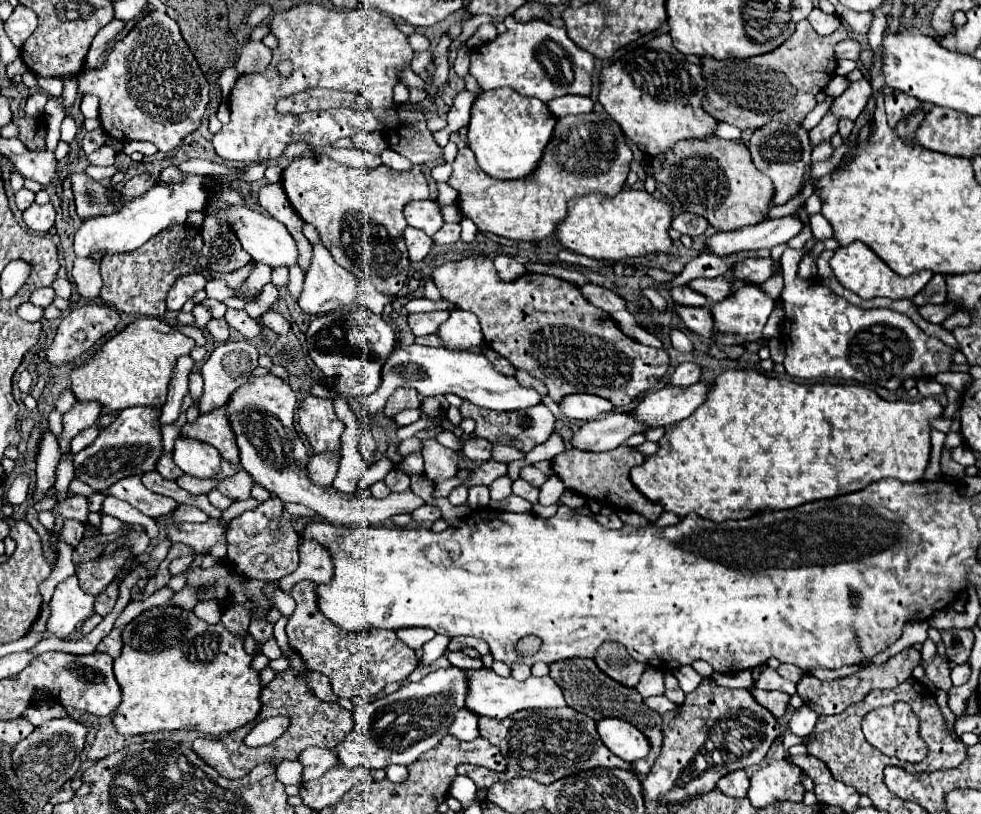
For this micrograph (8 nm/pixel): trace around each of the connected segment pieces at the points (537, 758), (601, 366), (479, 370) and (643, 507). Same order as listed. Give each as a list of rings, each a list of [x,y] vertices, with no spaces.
[[[571,707],[559,709],[537,709],[537,711],[517,711],[507,719],[479,719],[479,735],[491,741],[501,749],[501,755],[507,759],[507,773],[493,773],[485,767],[459,765],[457,775],[467,775],[473,779],[477,789],[487,789],[497,781],[531,777],[543,785],[549,785],[561,777],[583,769],[595,767],[619,767],[633,769],[631,763],[617,759],[599,739],[595,721],[583,713],[573,711]]]
[[[465,257],[459,263],[445,263],[433,271],[433,283],[445,299],[461,309],[473,311],[481,321],[481,331],[487,347],[503,355],[513,363],[515,369],[533,373],[533,377],[543,379],[549,389],[549,397],[559,401],[563,395],[571,393],[591,393],[609,399],[615,407],[629,405],[637,395],[653,389],[655,379],[663,377],[669,369],[669,355],[665,349],[645,347],[635,343],[611,321],[611,317],[593,307],[575,285],[537,273],[525,273],[515,281],[501,281],[487,257]]]
[[[423,345],[395,347],[383,365],[383,383],[379,385],[375,393],[365,397],[363,407],[367,409],[367,413],[371,415],[379,413],[385,407],[387,397],[397,387],[413,387],[423,397],[439,397],[439,395],[455,393],[461,399],[471,401],[473,405],[493,409],[493,411],[517,411],[517,409],[543,403],[543,395],[539,395],[531,387],[519,385],[515,377],[507,377],[495,371],[495,367],[487,361],[485,355],[469,353],[469,351],[455,353],[443,347],[423,347]]]
[[[617,447],[613,451],[605,451],[605,453],[591,453],[591,451],[577,451],[577,449],[567,449],[563,453],[559,453],[551,465],[555,469],[555,473],[561,477],[561,481],[565,483],[567,489],[573,489],[575,493],[583,495],[583,497],[591,497],[599,503],[609,503],[613,507],[619,509],[619,505],[623,509],[629,511],[637,511],[643,517],[647,517],[651,523],[661,515],[661,507],[653,505],[649,499],[641,497],[639,491],[633,487],[631,479],[629,479],[629,471],[633,465],[643,463],[645,457],[637,451],[633,451],[631,447]]]

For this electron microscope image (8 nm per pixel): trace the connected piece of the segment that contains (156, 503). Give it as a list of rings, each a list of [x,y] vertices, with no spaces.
[[[125,477],[119,483],[115,483],[109,493],[121,501],[131,503],[135,509],[139,509],[143,515],[147,517],[163,517],[167,513],[171,513],[177,503],[169,497],[157,495],[153,491],[149,491],[139,477]]]

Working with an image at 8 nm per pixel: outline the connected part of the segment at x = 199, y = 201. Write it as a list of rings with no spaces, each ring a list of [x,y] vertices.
[[[251,163],[241,167],[241,175],[187,175],[179,183],[171,185],[157,185],[145,191],[145,195],[133,197],[133,201],[123,203],[117,213],[91,217],[83,221],[79,231],[75,233],[73,249],[77,257],[89,257],[93,251],[105,251],[105,255],[117,255],[117,253],[131,253],[137,247],[141,247],[145,241],[155,237],[157,233],[181,225],[187,219],[189,211],[205,211],[211,203],[211,193],[215,189],[225,189],[233,185],[233,181],[245,181],[253,183],[263,179],[263,173],[267,169],[267,163]]]

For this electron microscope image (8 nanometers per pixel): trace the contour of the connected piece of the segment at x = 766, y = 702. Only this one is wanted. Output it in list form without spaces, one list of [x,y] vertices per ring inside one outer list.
[[[757,687],[751,689],[751,695],[757,699],[759,705],[763,705],[767,711],[771,711],[777,719],[781,719],[787,711],[789,705],[789,695],[781,693],[781,691],[761,691]]]

